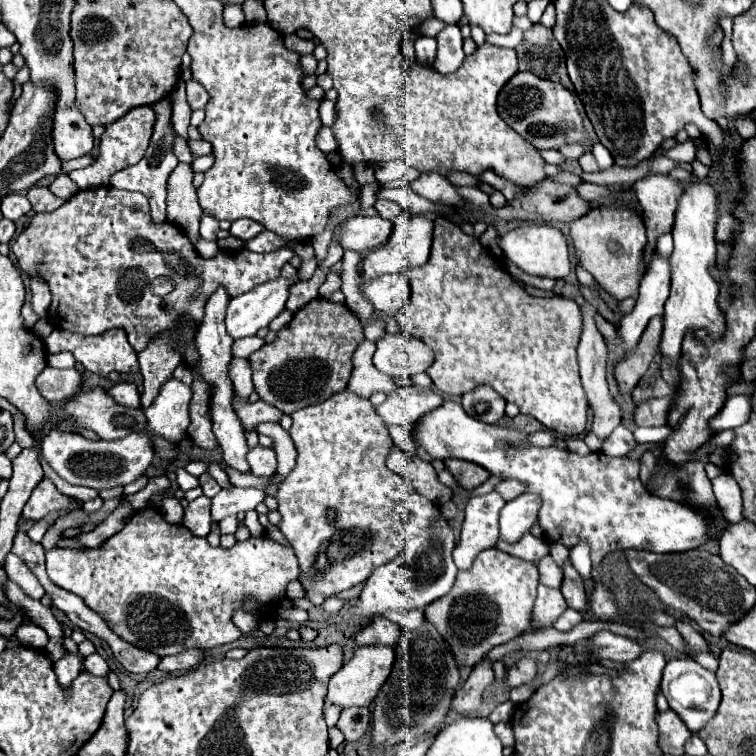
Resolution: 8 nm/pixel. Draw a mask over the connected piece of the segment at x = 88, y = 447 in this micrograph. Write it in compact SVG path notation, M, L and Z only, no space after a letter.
M52 430L46 436L46 460L48 464L70 484L88 486L96 490L126 486L136 478L144 476L152 462L152 440L150 434L130 434L124 440L88 440L80 434Z

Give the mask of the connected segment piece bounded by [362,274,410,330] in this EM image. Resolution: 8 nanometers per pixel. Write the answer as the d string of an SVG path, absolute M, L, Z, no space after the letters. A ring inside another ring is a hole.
M386 274L376 280L366 282L364 280L364 294L370 298L374 308L382 314L390 330L398 330L400 324L396 324L396 312L400 310L400 304L408 300L408 278L404 274Z

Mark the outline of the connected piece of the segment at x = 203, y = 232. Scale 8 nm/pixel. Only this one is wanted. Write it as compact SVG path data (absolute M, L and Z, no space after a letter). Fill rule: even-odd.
M204 212L204 214L202 214L202 220L200 220L200 236L206 238L206 240L212 240L212 242L214 242L218 230L220 230L218 220L216 220L212 214Z

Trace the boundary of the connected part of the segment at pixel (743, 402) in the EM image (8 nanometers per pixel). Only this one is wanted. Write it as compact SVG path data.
M752 394L730 396L728 402L724 404L724 408L718 412L718 416L710 420L712 430L722 432L722 430L728 430L728 428L738 428L742 422L746 422L748 416L752 414L750 398L752 398Z

